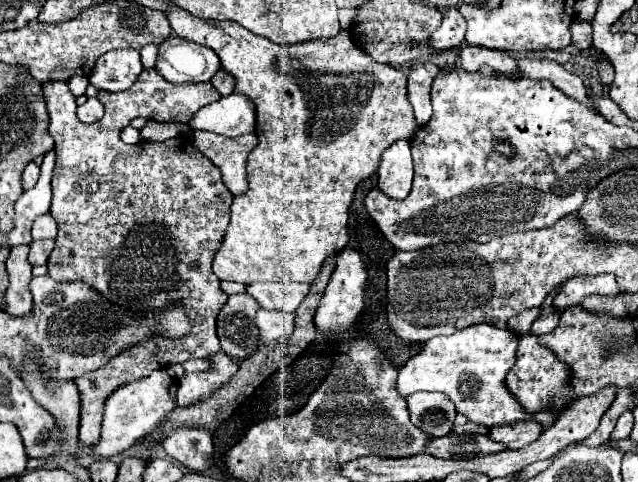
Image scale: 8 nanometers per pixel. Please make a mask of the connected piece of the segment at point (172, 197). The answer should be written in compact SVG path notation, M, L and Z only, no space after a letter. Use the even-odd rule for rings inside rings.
M154 68L142 70L140 78L128 90L100 90L98 100L104 104L104 118L94 124L82 124L76 118L76 104L72 104L72 96L66 82L44 82L42 90L46 102L50 102L50 134L56 142L54 150L58 156L52 178L50 208L50 214L58 222L58 236L48 260L48 274L60 282L84 280L106 298L130 306L134 310L156 310L178 302L184 304L192 322L190 336L178 340L154 336L154 340L142 342L140 346L126 350L124 354L112 358L110 364L76 380L82 398L80 444L92 448L100 440L104 402L108 394L112 394L112 390L128 382L146 378L158 368L166 368L170 364L184 364L192 358L208 358L220 352L220 342L214 324L228 296L220 290L220 280L212 272L212 260L224 240L230 222L230 204L234 196L224 186L220 170L192 146L190 136L178 136L164 142L138 142L132 146L120 140L120 130L138 116L158 122L188 122L200 108L216 102L220 94L210 86L210 82L174 86L166 82ZM164 248L170 250L174 258L164 258Z

